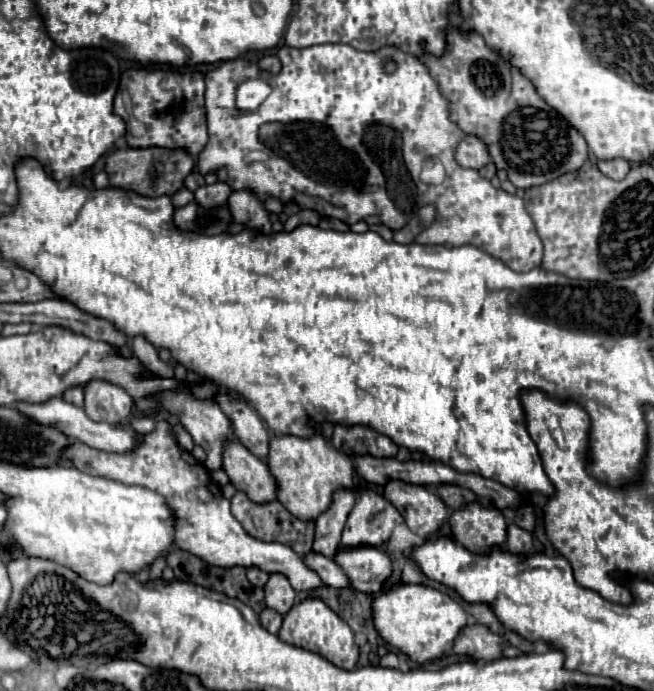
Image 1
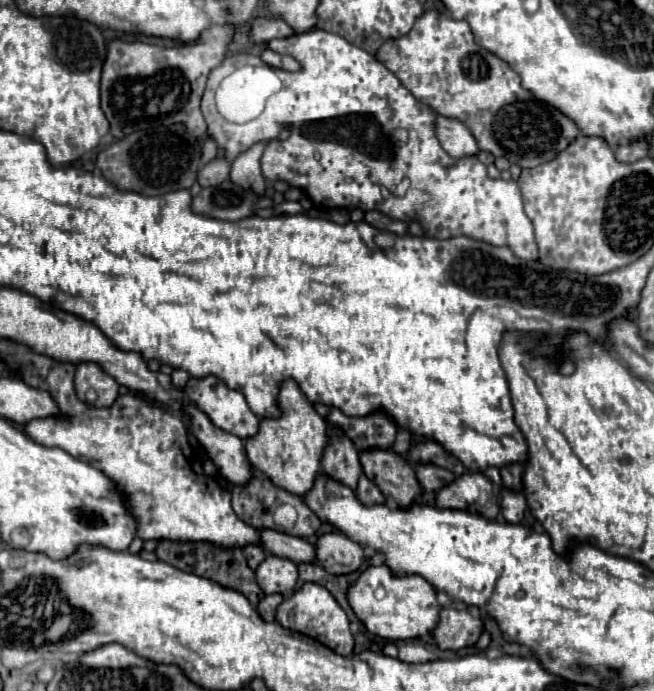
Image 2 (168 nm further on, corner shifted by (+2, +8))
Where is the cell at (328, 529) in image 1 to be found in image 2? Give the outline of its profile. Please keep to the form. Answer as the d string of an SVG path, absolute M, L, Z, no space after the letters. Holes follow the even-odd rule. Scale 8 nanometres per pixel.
M328 424L328 446L324 448L322 458L322 470L330 478L350 486L352 490L356 488L356 482L362 474L354 442L342 430L336 430L330 424Z

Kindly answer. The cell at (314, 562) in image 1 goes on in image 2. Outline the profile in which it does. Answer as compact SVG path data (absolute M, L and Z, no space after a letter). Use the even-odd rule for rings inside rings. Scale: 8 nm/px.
M260 530L260 544L268 554L276 554L280 558L288 558L296 564L300 562L312 562L316 558L316 550L310 542L276 532L276 530Z

